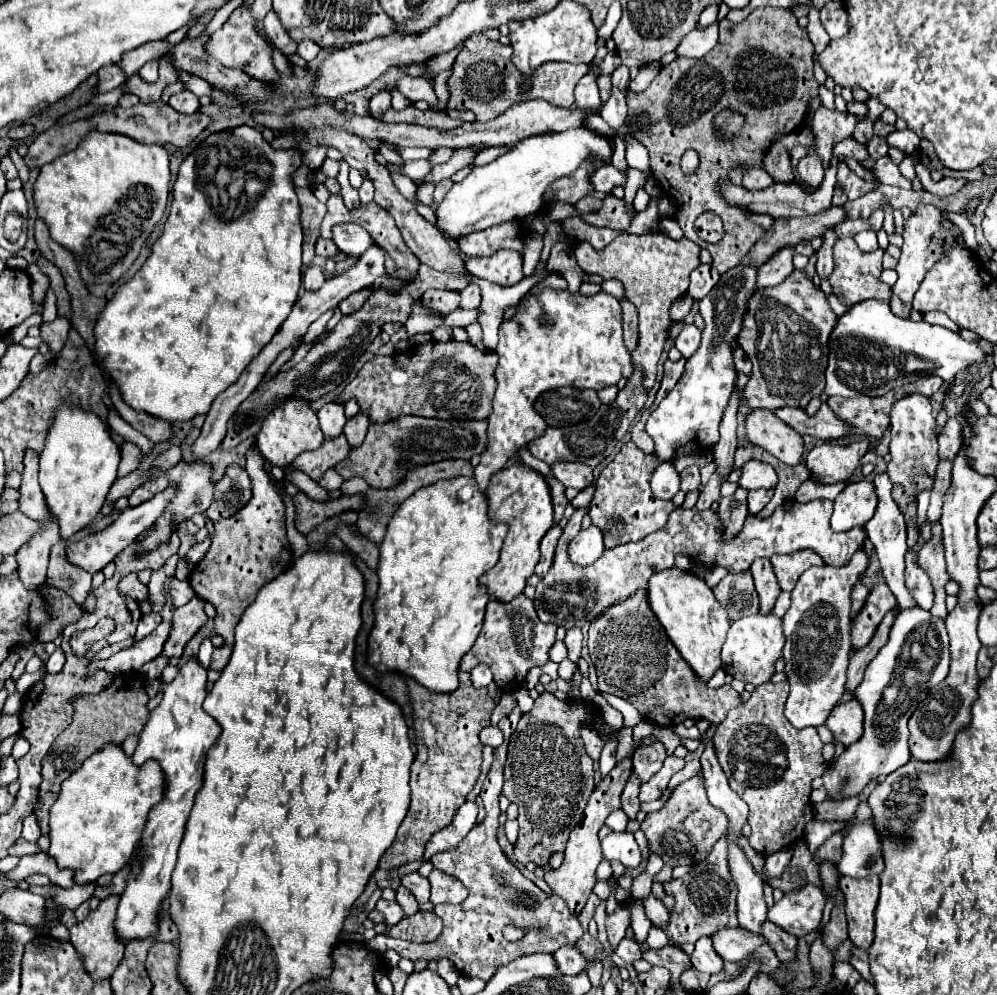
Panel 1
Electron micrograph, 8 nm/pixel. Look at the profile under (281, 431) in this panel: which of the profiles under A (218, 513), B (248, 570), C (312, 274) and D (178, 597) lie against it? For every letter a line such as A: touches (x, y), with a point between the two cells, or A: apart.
A: apart
B: touches (259, 452)
C: apart
D: apart

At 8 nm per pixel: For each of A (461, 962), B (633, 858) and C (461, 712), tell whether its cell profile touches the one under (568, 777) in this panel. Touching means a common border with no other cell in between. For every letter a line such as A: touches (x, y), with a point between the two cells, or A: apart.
A: touches (506, 754)
B: apart
C: apart

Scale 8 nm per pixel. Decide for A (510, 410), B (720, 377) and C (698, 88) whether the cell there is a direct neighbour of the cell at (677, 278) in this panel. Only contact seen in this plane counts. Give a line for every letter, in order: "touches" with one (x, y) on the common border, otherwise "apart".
A: touches (631, 359)
B: apart
C: touches (693, 242)

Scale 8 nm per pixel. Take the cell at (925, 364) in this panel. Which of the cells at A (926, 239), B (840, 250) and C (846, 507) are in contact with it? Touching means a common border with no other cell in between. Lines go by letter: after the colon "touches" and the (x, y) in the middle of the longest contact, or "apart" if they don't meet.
A: touches (895, 314)
B: touches (869, 299)
C: apart

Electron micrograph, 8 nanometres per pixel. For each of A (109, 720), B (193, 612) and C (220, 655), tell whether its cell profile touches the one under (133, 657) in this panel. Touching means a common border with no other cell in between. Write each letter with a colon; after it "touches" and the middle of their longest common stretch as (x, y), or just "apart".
A: touches (126, 671)
B: touches (168, 636)
C: apart

